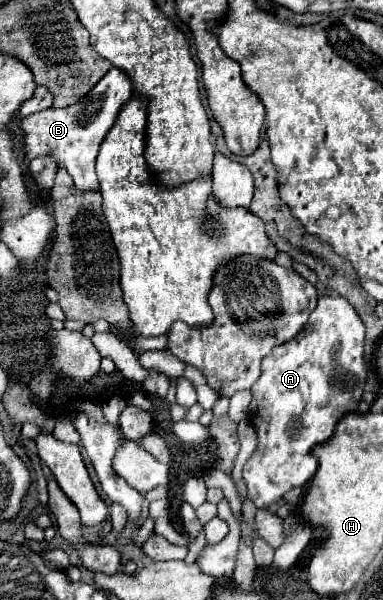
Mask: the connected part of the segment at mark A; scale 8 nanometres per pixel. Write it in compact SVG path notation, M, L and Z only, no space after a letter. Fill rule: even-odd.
M339 295L319 297L315 311L309 315L303 331L289 343L273 349L269 357L261 363L261 377L251 387L253 401L249 405L249 419L257 431L259 445L255 453L247 459L243 467L243 481L247 485L247 497L255 503L257 509L269 511L273 503L283 499L293 487L303 487L317 471L317 459L311 455L313 445L325 443L337 425L337 421L349 413L357 411L361 401L363 385L367 379L365 359L363 359L363 339L365 325L359 319L357 311Z

